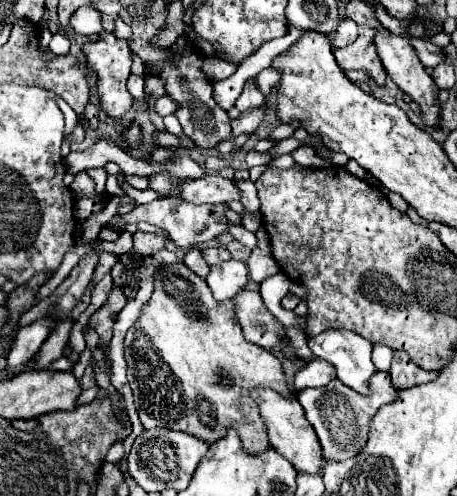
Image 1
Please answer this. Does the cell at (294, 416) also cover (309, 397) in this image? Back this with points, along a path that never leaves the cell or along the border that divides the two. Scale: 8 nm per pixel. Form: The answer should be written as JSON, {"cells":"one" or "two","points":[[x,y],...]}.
{"cells":"two","points":[[295,397],[304,409],[308,422],[316,431],[317,439],[323,448],[324,462]]}

